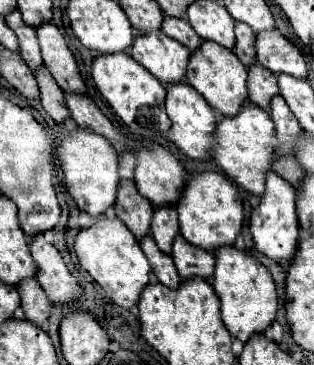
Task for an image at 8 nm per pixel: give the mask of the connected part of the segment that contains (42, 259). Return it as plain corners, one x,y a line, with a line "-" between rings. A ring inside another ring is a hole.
43,234
31,238
29,250
37,266
37,280
51,302
73,302
81,296
79,282
67,270
57,248
45,242

